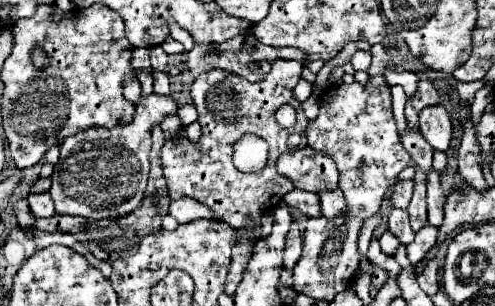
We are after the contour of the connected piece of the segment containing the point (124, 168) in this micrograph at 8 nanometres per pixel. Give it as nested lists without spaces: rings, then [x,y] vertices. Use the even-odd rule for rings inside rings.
[[[151,93],[143,97],[137,103],[135,117],[129,125],[125,127],[113,127],[113,129],[103,129],[103,127],[91,127],[85,129],[77,135],[67,137],[61,145],[61,157],[55,165],[55,171],[51,175],[51,189],[49,195],[55,203],[55,213],[59,215],[81,215],[89,219],[103,219],[103,217],[123,217],[131,211],[135,211],[145,195],[145,185],[149,177],[149,149],[151,149],[151,129],[153,125],[159,125],[165,115],[177,113],[177,103],[169,95],[159,95]]]

